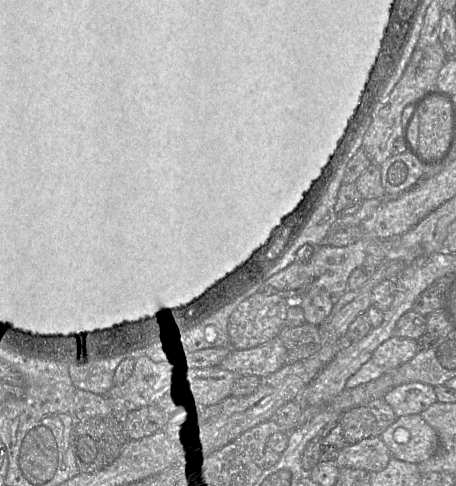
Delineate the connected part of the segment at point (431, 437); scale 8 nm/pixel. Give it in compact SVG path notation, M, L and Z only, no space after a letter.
M418 414L397 417L380 437L392 457L412 464L429 459L439 446L436 431Z

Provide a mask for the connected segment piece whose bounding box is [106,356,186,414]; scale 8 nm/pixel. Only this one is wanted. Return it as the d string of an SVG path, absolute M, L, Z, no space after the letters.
M148 357L136 360L132 374L122 384L114 385L106 394L106 397L118 413L124 414L145 406L156 405L173 388L180 386L180 377L186 367L175 361L156 363Z

